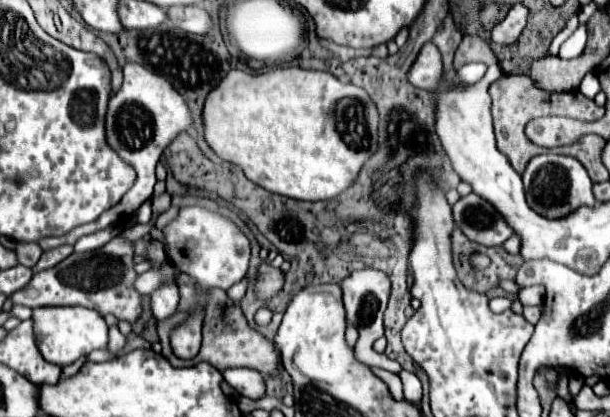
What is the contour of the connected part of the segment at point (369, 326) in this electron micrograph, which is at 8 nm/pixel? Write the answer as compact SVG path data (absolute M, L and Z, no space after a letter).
M377 269L353 271L343 281L343 303L345 303L345 311L347 311L347 321L359 329L359 339L355 345L355 357L369 367L379 367L379 369L385 369L391 373L399 373L401 365L397 361L391 361L385 355L375 353L371 347L373 341L383 335L383 311L387 309L389 293L391 293L391 281L389 281L387 273L381 273Z

